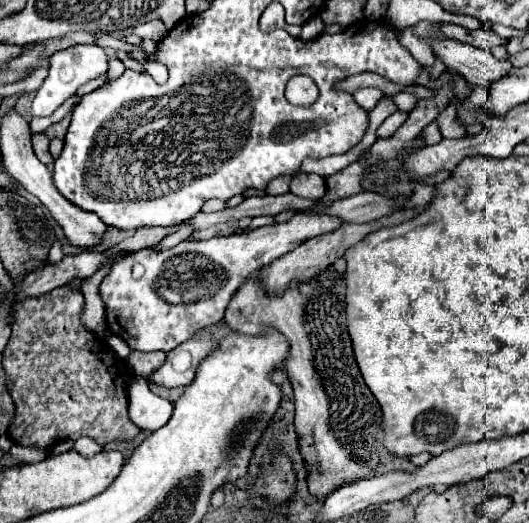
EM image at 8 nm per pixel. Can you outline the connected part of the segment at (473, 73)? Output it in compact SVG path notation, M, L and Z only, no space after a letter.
M419 21L409 29L419 39L427 39L431 43L435 57L441 59L449 71L461 73L469 85L479 83L489 87L489 83L499 81L511 69L511 63L501 63L493 59L489 51L477 49L473 45L467 45L455 39L439 37L437 35L439 27L441 23L435 23L435 21Z

